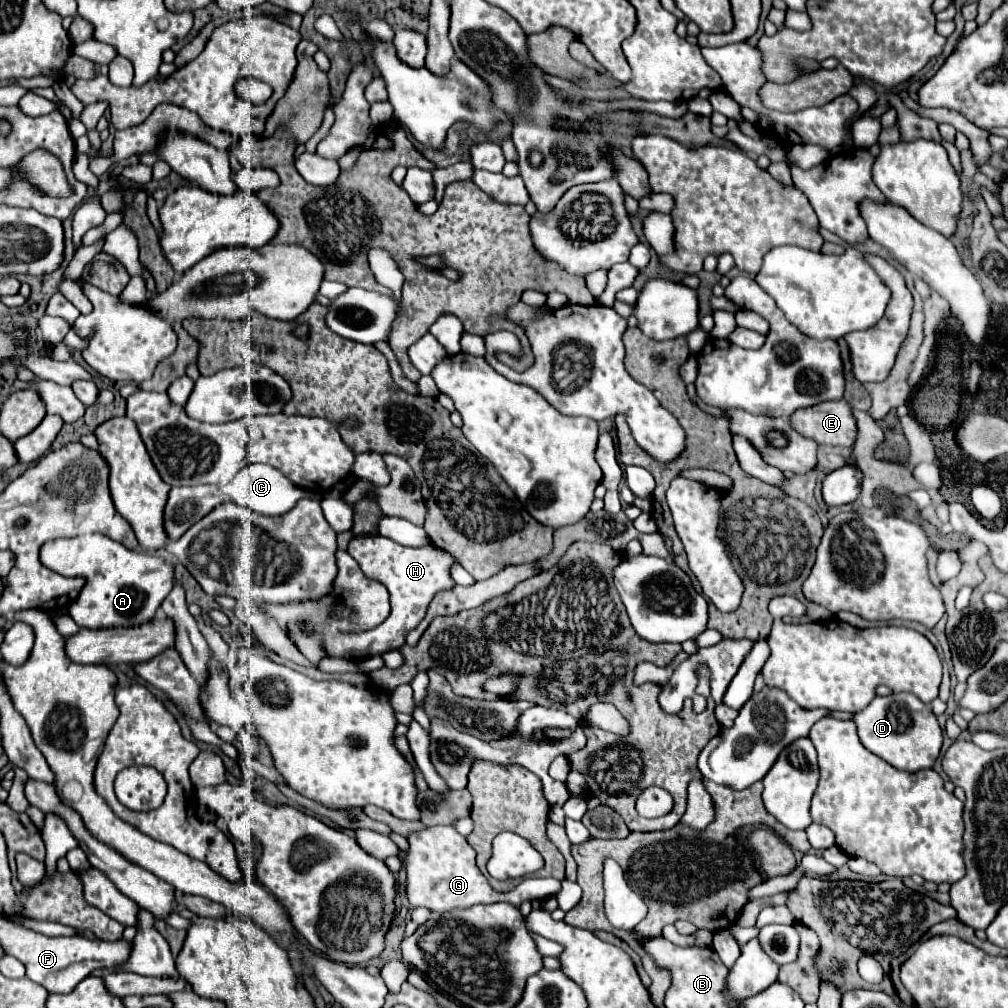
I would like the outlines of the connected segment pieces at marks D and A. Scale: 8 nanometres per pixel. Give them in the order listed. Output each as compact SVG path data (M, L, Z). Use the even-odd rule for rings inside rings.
M912 693L876 697L866 709L854 715L854 723L858 727L862 745L900 771L914 773L932 767L942 747L942 729L938 725L936 715L932 713L930 705L922 703Z
M86 533L74 539L48 541L40 551L42 563L58 573L70 577L86 577L80 597L70 607L70 617L88 629L116 627L116 625L142 625L154 617L156 607L174 587L174 561L168 555L150 555L126 549L122 543L106 535Z

